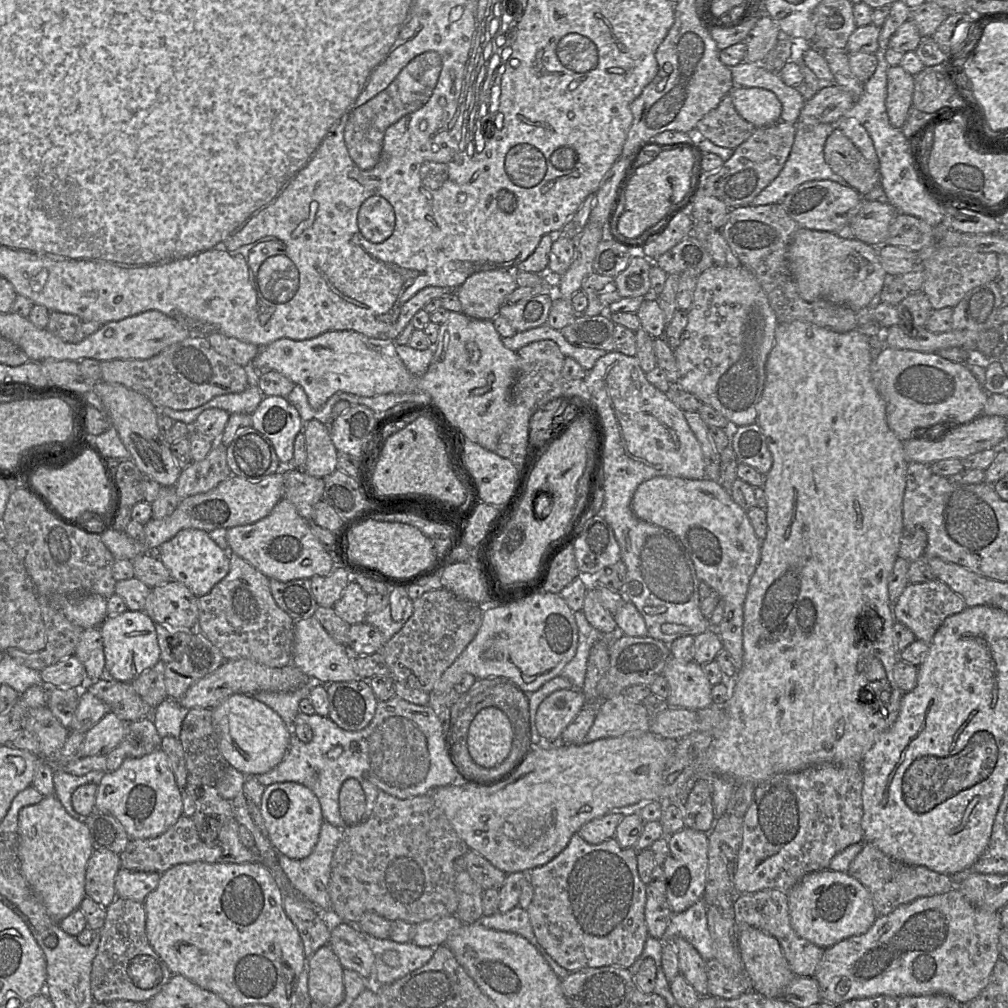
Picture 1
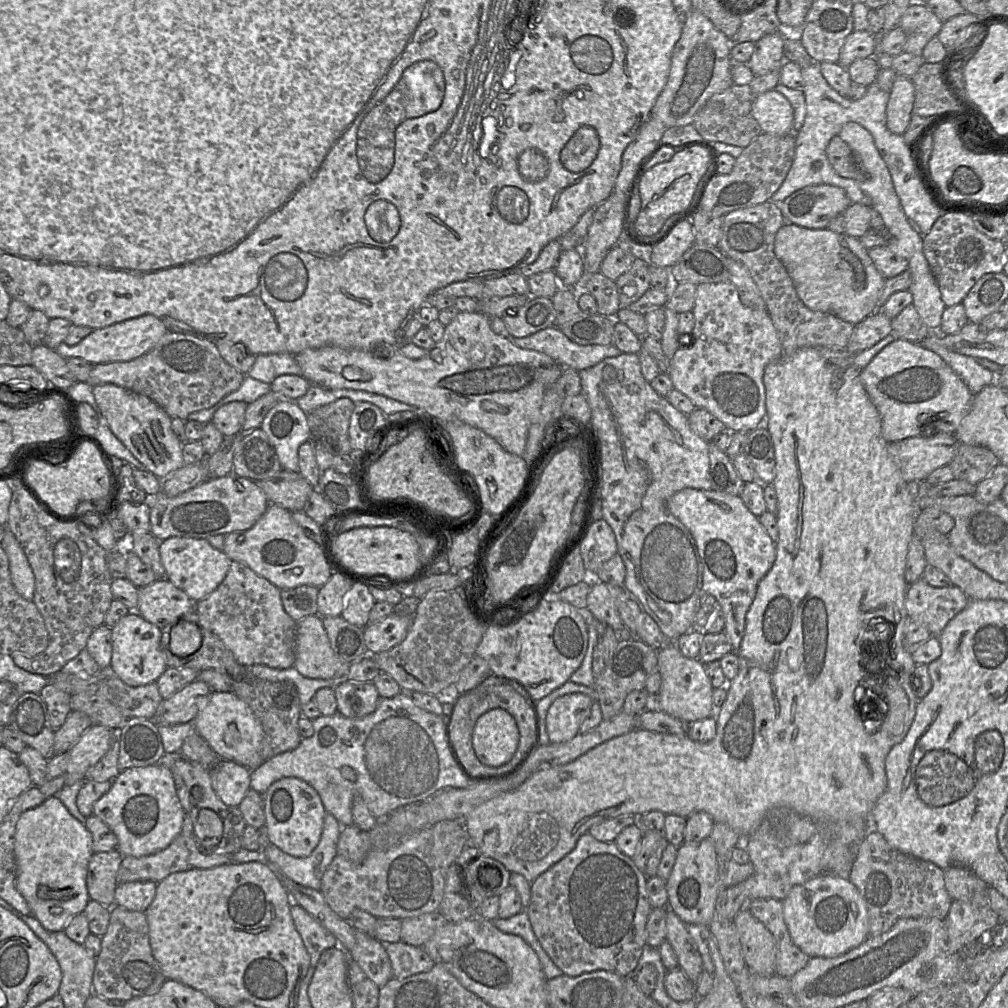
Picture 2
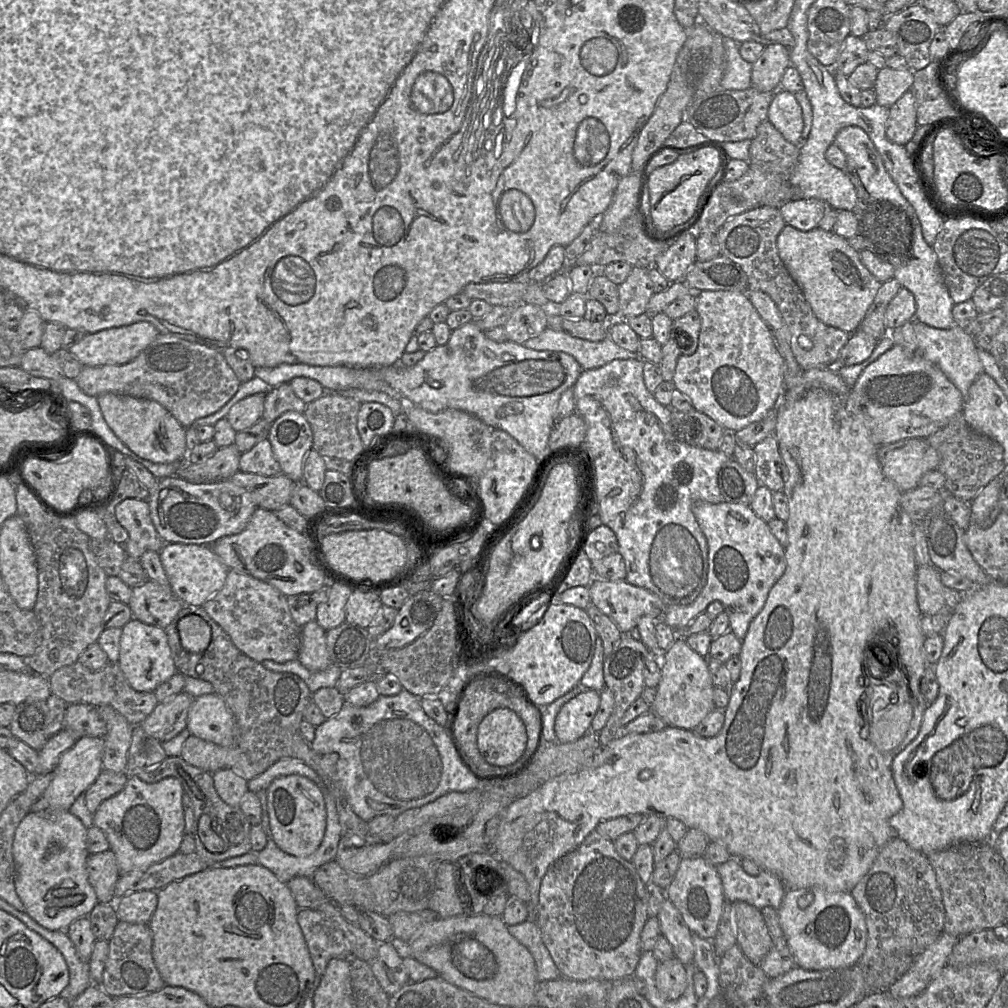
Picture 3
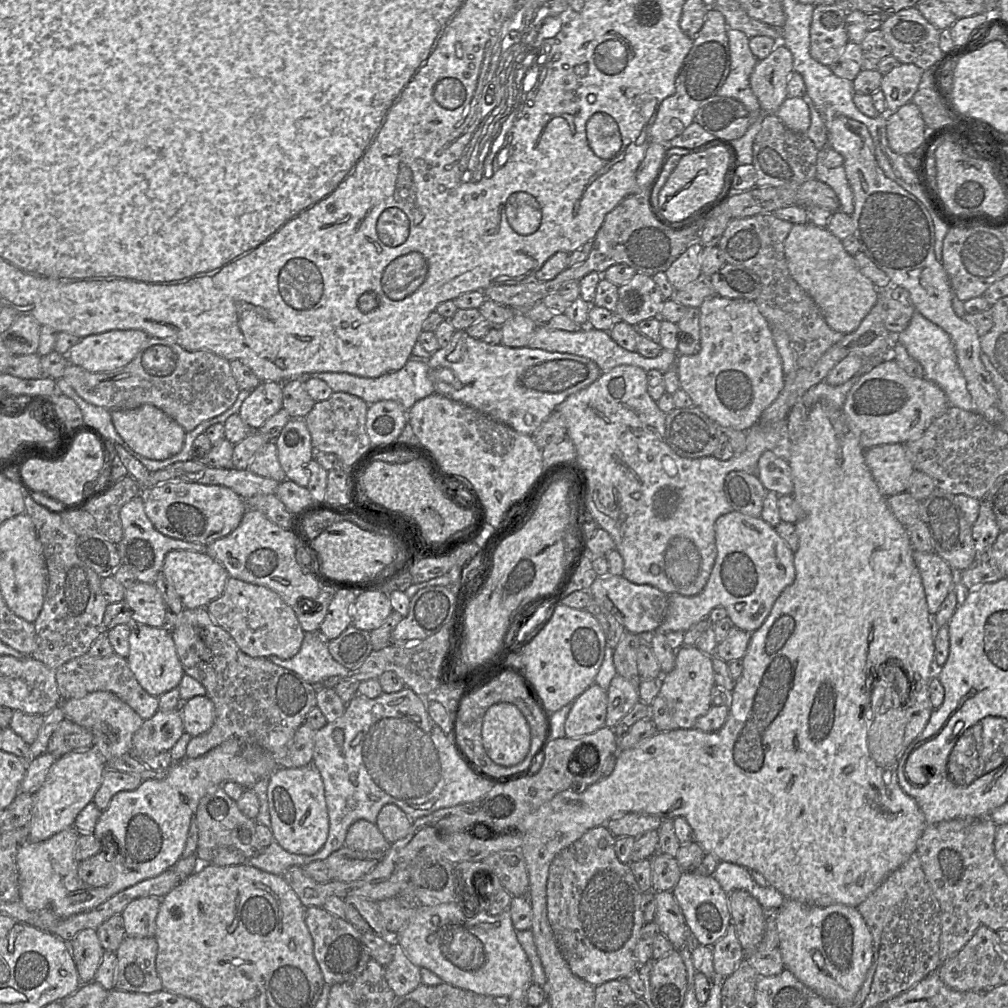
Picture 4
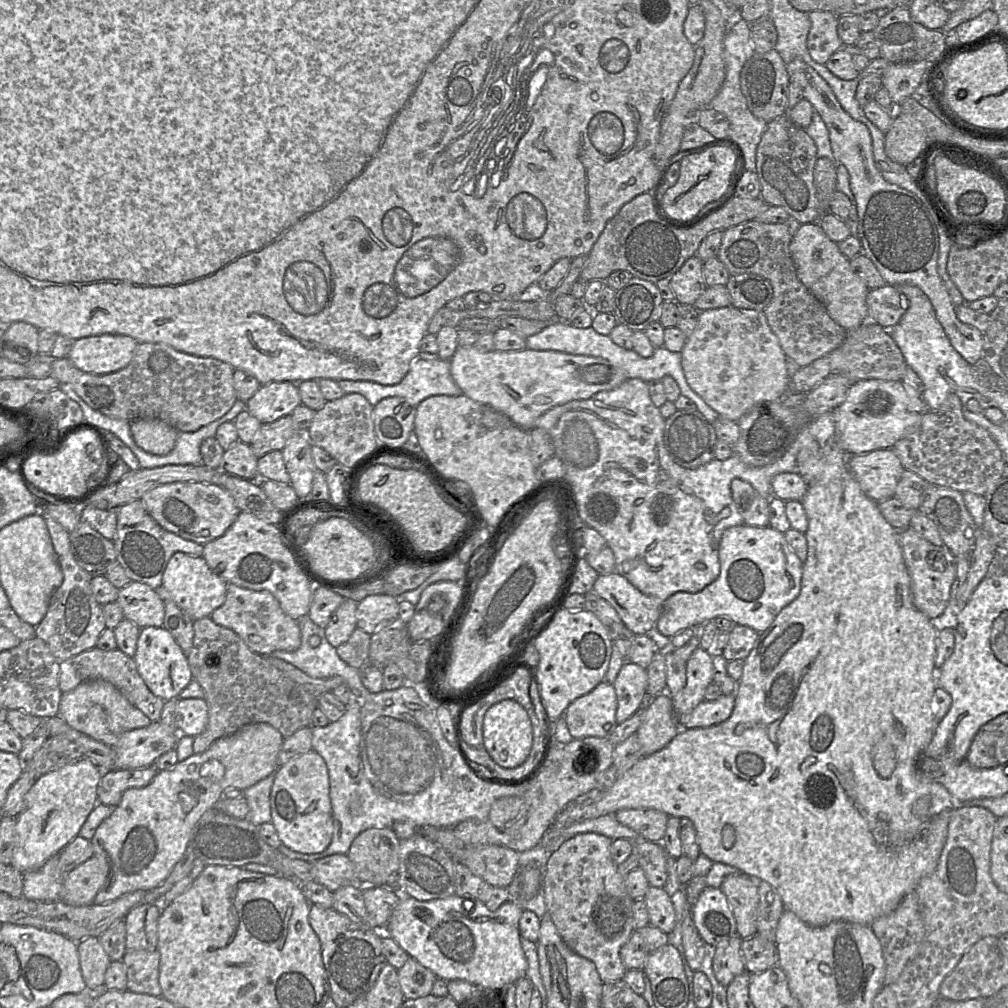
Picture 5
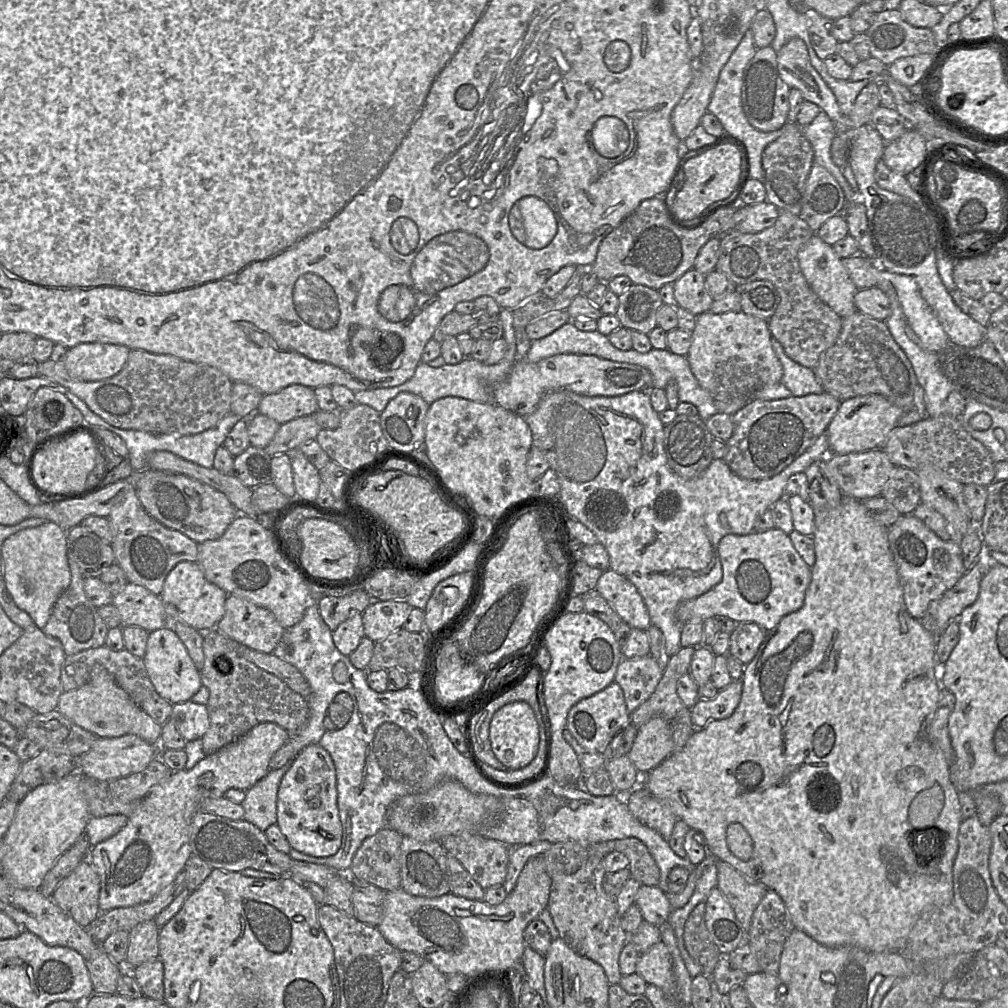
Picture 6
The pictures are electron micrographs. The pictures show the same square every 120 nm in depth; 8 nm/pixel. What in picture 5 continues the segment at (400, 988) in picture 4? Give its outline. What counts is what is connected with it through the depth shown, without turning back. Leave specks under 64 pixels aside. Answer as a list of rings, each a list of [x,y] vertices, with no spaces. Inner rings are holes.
[[[411,957],[397,970],[397,975],[405,1000],[430,995],[437,980],[432,971]]]

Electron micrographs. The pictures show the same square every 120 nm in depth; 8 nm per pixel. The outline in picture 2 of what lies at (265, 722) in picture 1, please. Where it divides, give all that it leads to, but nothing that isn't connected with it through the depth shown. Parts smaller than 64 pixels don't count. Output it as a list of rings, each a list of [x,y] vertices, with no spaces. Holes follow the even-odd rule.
[[[213,692],[192,724],[221,759],[234,761],[249,770],[264,763],[261,757],[262,725],[251,708],[233,692]]]

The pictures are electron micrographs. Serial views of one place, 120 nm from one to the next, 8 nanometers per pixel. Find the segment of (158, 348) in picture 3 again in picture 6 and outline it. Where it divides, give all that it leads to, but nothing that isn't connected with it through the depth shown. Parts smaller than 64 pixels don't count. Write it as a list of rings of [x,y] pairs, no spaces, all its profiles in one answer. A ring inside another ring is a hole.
[[[141,349],[131,350],[122,370],[104,380],[75,379],[68,374],[64,363],[51,359],[38,364],[38,375],[56,382],[64,393],[70,390],[95,414],[120,429],[194,435],[216,426],[231,411],[234,382],[223,372],[206,364]]]

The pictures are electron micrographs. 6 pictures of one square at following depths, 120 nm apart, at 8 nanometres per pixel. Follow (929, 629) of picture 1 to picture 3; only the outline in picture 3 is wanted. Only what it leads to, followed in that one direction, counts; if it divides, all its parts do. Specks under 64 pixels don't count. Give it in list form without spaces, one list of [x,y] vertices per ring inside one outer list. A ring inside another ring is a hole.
[[[932,564],[919,566],[916,574],[917,603],[922,615],[951,613],[964,594],[946,587]]]

